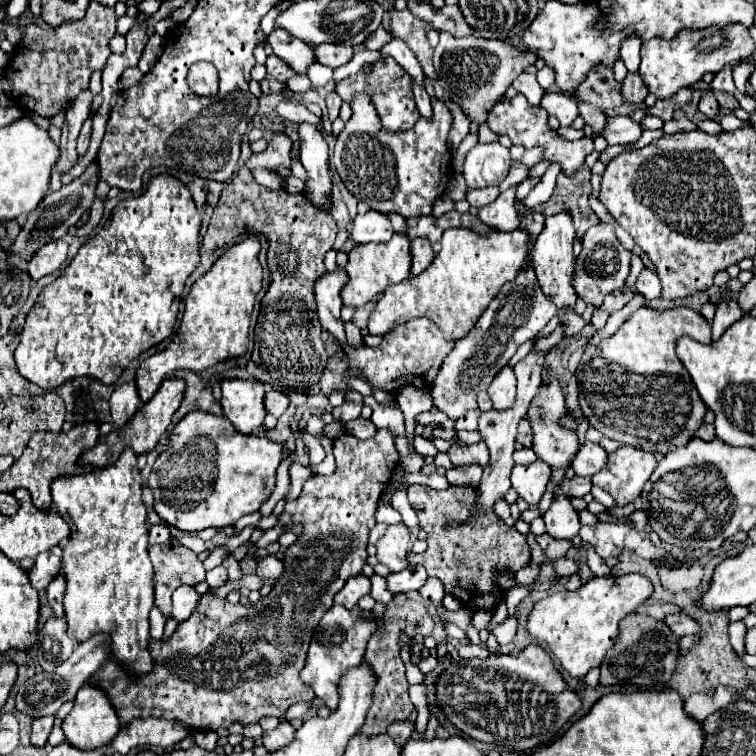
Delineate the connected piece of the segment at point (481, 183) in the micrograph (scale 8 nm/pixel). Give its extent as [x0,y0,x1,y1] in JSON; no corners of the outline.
[463,143,511,189]

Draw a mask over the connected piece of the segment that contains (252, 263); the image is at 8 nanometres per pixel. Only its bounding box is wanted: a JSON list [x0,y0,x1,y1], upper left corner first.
[137,235,263,401]

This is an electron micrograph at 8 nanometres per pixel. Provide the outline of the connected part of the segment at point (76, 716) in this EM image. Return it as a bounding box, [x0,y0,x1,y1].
[63,685,119,749]

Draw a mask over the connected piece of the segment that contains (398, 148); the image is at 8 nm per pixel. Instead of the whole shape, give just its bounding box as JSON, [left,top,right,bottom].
[333,93,453,219]

